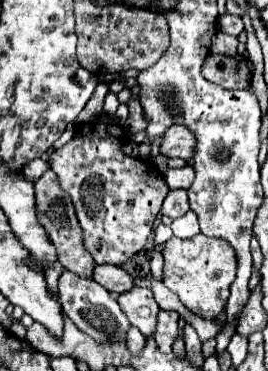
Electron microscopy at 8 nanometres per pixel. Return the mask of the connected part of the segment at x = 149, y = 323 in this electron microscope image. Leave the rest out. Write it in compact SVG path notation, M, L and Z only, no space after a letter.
M133 287L133 291L121 293L117 297L123 311L129 315L129 321L143 333L153 337L157 329L159 305L153 297L153 291L147 287Z

